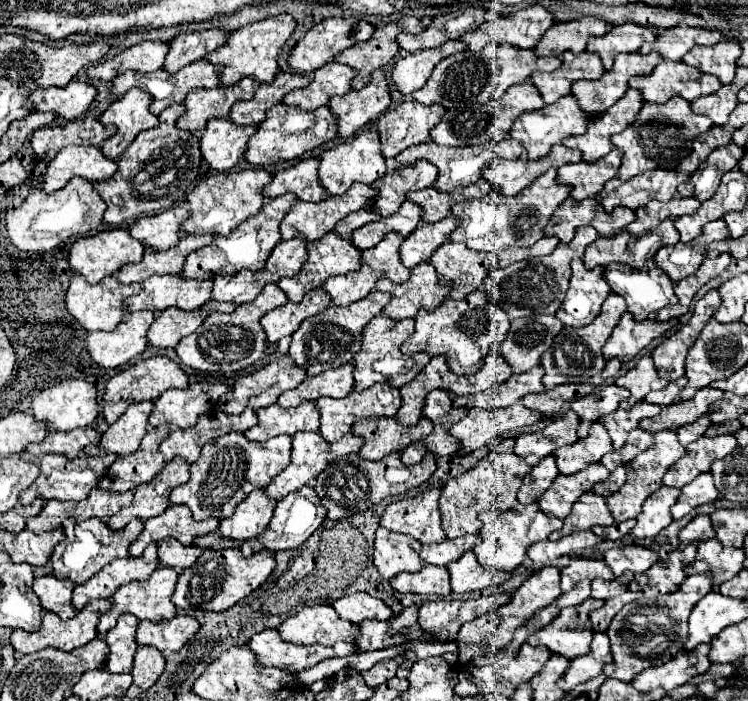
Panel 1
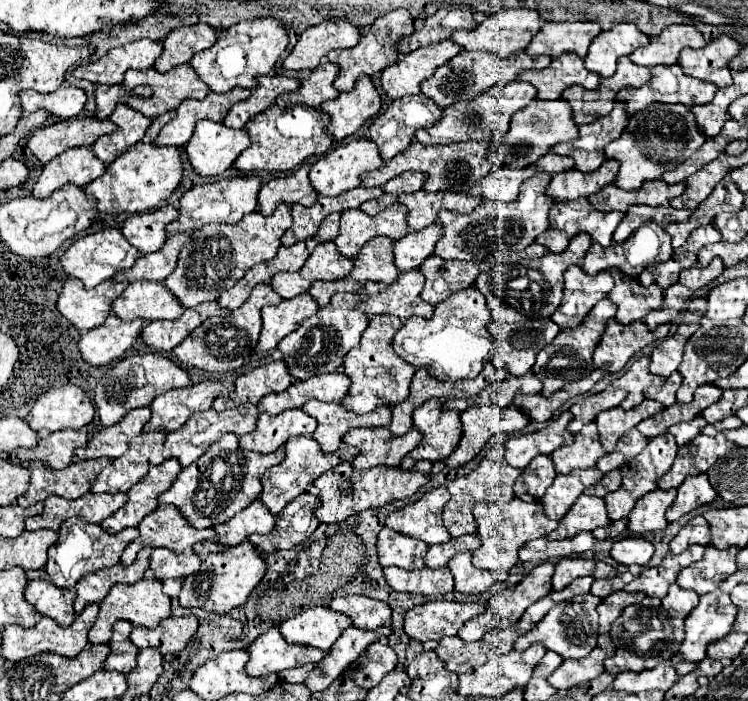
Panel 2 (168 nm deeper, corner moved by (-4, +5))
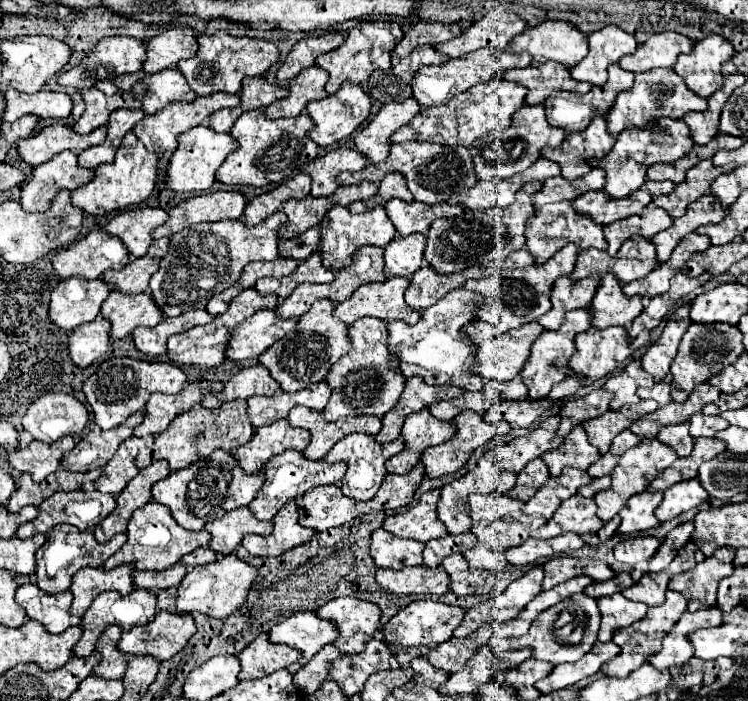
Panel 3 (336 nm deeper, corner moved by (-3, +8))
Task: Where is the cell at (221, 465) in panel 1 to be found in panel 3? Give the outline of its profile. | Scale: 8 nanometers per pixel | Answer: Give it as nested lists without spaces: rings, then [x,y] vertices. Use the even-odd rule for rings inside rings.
[[[214,451],[214,455],[202,463],[194,463],[194,467],[186,467],[186,471],[174,471],[162,481],[152,485],[152,499],[170,509],[174,521],[190,531],[200,531],[208,521],[214,521],[226,515],[232,509],[248,505],[258,489],[264,483],[264,471],[258,475],[242,475],[234,457],[226,451]]]

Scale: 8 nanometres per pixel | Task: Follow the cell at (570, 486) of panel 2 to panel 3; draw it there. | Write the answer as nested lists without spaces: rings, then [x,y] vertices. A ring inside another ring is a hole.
[[[566,467],[562,475],[550,477],[538,493],[534,493],[532,499],[528,499],[522,507],[526,515],[542,515],[544,519],[550,519],[554,511],[560,507],[560,503],[572,495],[576,495],[578,487],[590,483],[590,475],[586,471],[578,471],[574,467]]]

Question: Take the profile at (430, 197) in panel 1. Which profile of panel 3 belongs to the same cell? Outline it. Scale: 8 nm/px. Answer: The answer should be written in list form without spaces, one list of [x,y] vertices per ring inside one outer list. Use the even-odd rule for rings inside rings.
[[[390,199],[384,205],[390,221],[394,223],[396,231],[406,237],[412,233],[426,233],[430,223],[438,217],[456,217],[462,215],[464,209],[458,205],[448,205],[448,203],[438,203],[438,205],[422,205],[418,201],[414,203],[402,203],[400,199]]]

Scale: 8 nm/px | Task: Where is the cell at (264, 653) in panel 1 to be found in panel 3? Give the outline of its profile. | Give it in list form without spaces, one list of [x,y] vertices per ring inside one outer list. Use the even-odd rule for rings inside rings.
[[[258,635],[246,649],[238,653],[242,671],[240,679],[260,679],[278,669],[284,669],[290,663],[300,661],[298,651],[286,645],[274,645],[268,641],[268,635]]]

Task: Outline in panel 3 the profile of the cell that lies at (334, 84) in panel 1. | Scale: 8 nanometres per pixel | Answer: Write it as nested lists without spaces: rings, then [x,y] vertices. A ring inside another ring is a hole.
[[[310,67],[298,73],[294,81],[290,81],[290,97],[282,101],[274,101],[264,109],[268,119],[278,119],[278,117],[296,117],[304,111],[306,103],[326,99],[328,93],[324,91],[324,85],[328,81],[326,71],[320,67]]]

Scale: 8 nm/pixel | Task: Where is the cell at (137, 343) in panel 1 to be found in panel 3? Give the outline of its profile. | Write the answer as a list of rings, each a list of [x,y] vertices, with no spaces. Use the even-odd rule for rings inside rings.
[[[100,315],[68,337],[68,355],[76,367],[88,367],[110,349],[110,323]]]

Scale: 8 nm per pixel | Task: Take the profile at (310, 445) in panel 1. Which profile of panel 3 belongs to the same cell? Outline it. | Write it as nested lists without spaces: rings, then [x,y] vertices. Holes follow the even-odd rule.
[[[284,451],[282,455],[274,455],[274,459],[270,459],[270,463],[266,465],[266,481],[262,485],[262,489],[258,491],[256,499],[248,505],[248,509],[254,513],[256,519],[260,521],[270,521],[278,509],[282,509],[282,505],[290,499],[296,499],[300,495],[304,495],[306,491],[318,487],[318,485],[336,485],[340,483],[340,479],[346,473],[346,465],[344,463],[326,463],[326,461],[308,461],[302,453],[298,451]]]

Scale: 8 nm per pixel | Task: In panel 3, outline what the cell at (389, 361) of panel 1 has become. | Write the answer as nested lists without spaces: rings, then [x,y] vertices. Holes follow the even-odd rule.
[[[362,317],[348,327],[348,337],[352,349],[330,369],[326,377],[332,395],[322,415],[330,423],[354,415],[382,417],[396,405],[400,393],[404,391],[404,377],[400,371],[400,363],[394,355],[390,355],[386,347],[386,339],[388,339],[386,321],[374,317]]]

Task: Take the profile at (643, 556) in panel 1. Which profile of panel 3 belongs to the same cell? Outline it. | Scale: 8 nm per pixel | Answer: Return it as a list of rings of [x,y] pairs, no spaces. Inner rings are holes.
[[[634,537],[634,539],[624,539],[616,545],[614,555],[618,561],[624,563],[638,563],[638,561],[648,561],[660,547],[660,541],[656,537]]]

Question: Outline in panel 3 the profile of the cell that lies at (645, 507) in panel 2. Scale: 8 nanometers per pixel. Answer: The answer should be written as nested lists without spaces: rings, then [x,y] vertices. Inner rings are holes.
[[[642,491],[634,495],[630,503],[626,503],[626,507],[622,507],[622,511],[618,513],[622,519],[618,533],[620,535],[642,533],[660,525],[660,521],[654,517],[654,509],[660,505],[660,501],[662,501],[662,493]]]

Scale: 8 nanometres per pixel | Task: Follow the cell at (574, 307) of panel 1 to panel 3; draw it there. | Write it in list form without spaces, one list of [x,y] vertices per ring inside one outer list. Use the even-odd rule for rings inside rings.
[[[590,275],[578,283],[572,283],[568,277],[556,279],[550,293],[552,309],[546,315],[538,317],[536,323],[540,323],[546,331],[558,329],[558,323],[562,323],[568,311],[584,309],[590,305],[590,299],[594,297],[594,287],[598,287],[598,279],[598,275]]]

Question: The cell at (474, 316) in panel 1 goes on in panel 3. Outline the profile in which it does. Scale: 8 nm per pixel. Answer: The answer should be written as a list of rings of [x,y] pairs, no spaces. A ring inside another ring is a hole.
[[[454,289],[438,303],[424,309],[416,325],[402,321],[388,323],[388,349],[398,357],[404,379],[418,375],[428,385],[456,385],[464,391],[480,391],[484,387],[484,381],[468,371],[474,363],[474,345],[460,333],[460,329],[474,319],[478,299],[480,295],[470,295],[466,289]]]

